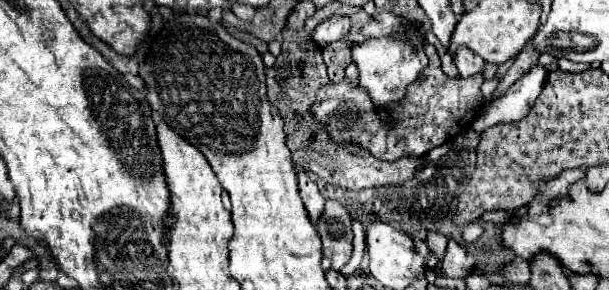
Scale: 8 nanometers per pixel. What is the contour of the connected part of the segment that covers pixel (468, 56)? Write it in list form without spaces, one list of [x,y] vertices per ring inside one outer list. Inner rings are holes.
[[[459,46],[453,54],[453,62],[459,70],[459,76],[463,76],[463,78],[469,78],[477,72],[483,72],[483,64],[485,64],[475,52],[471,52],[469,48],[459,48]]]

